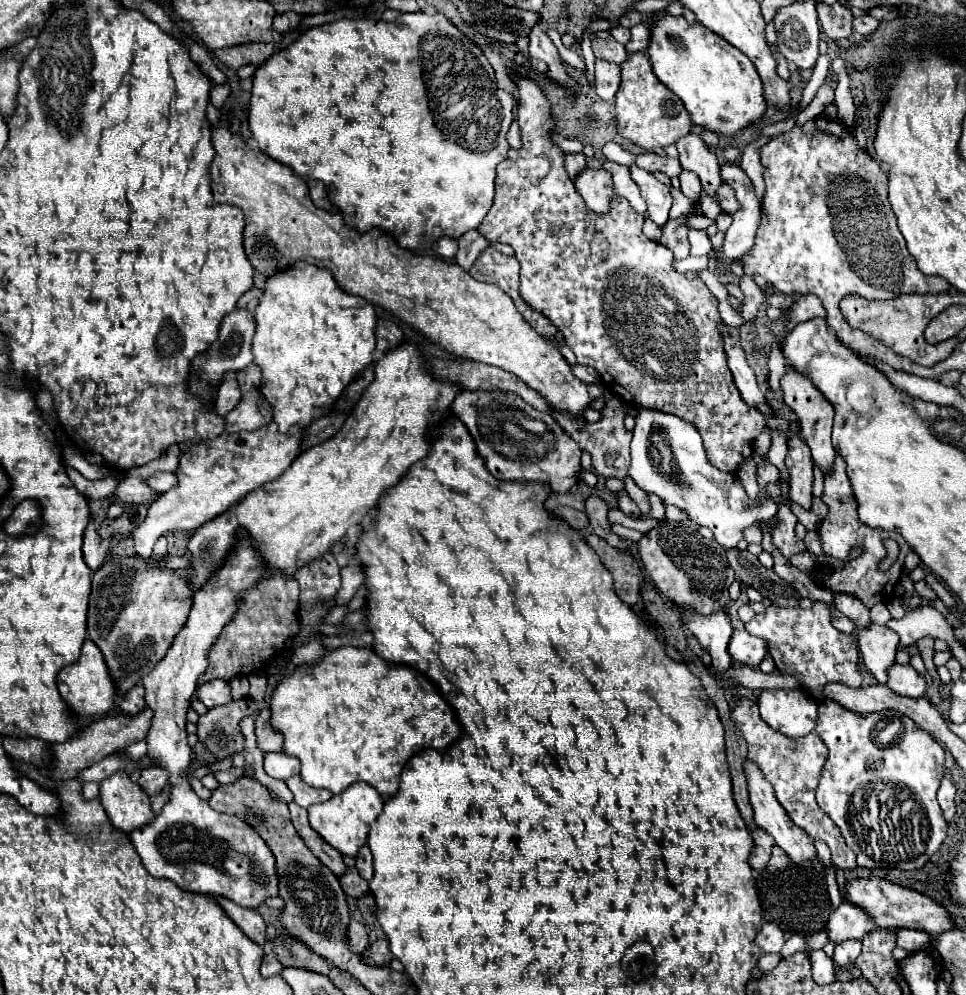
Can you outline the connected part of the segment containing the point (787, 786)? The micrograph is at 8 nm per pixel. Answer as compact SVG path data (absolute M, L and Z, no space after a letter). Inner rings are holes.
M738 699L736 707L730 713L730 719L734 721L734 725L742 731L746 743L748 743L748 759L752 763L756 763L760 767L760 771L764 773L764 777L770 781L776 799L780 801L780 805L786 809L788 817L802 827L812 839L822 839L826 841L826 845L832 849L832 865L838 869L856 869L856 855L852 849L848 849L848 845L844 843L838 825L824 815L824 811L818 807L816 803L816 787L818 787L818 779L820 779L820 771L824 767L824 761L828 757L828 749L824 745L824 741L820 741L816 731L810 731L806 737L784 737L782 733L770 729L762 717L758 715L756 703L750 699Z

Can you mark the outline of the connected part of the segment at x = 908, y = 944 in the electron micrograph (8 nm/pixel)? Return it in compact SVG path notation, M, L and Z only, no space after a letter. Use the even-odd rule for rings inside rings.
M902 929L896 931L898 933L898 947L916 953L916 951L924 951L930 945L930 935L922 933L922 931L914 931L914 929Z

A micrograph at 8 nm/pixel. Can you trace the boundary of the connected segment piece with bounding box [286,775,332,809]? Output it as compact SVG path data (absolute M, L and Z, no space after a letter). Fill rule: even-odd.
M298 775L290 777L286 781L286 785L290 787L290 791L294 795L294 803L304 809L308 809L310 805L316 805L316 803L324 803L332 797L332 793L328 793L326 789L314 789L314 787L306 785Z

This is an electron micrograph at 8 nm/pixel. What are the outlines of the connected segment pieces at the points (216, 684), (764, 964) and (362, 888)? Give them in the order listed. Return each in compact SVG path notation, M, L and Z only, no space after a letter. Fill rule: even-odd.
M222 679L216 681L206 681L204 685L200 685L194 693L196 699L200 699L206 707L218 707L218 705L226 705L230 703L230 685Z
M772 953L772 955L762 955L762 957L758 959L758 965L756 965L756 967L758 967L762 973L766 973L766 971L772 971L772 969L778 965L780 959L782 959L782 957L780 957L780 955L774 955L774 953Z
M352 867L348 869L342 877L340 877L340 883L342 883L342 889L346 895L350 897L360 897L368 891L368 881L364 881L360 875L358 875L358 869Z

